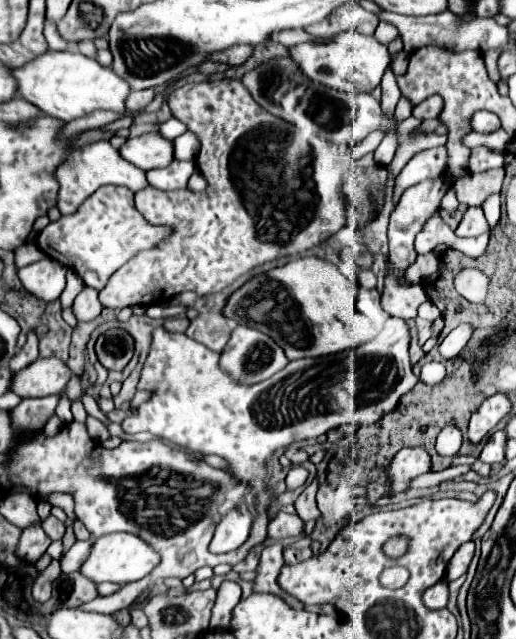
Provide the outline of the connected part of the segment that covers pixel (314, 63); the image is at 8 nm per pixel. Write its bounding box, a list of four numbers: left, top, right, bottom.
[291,32,389,92]

